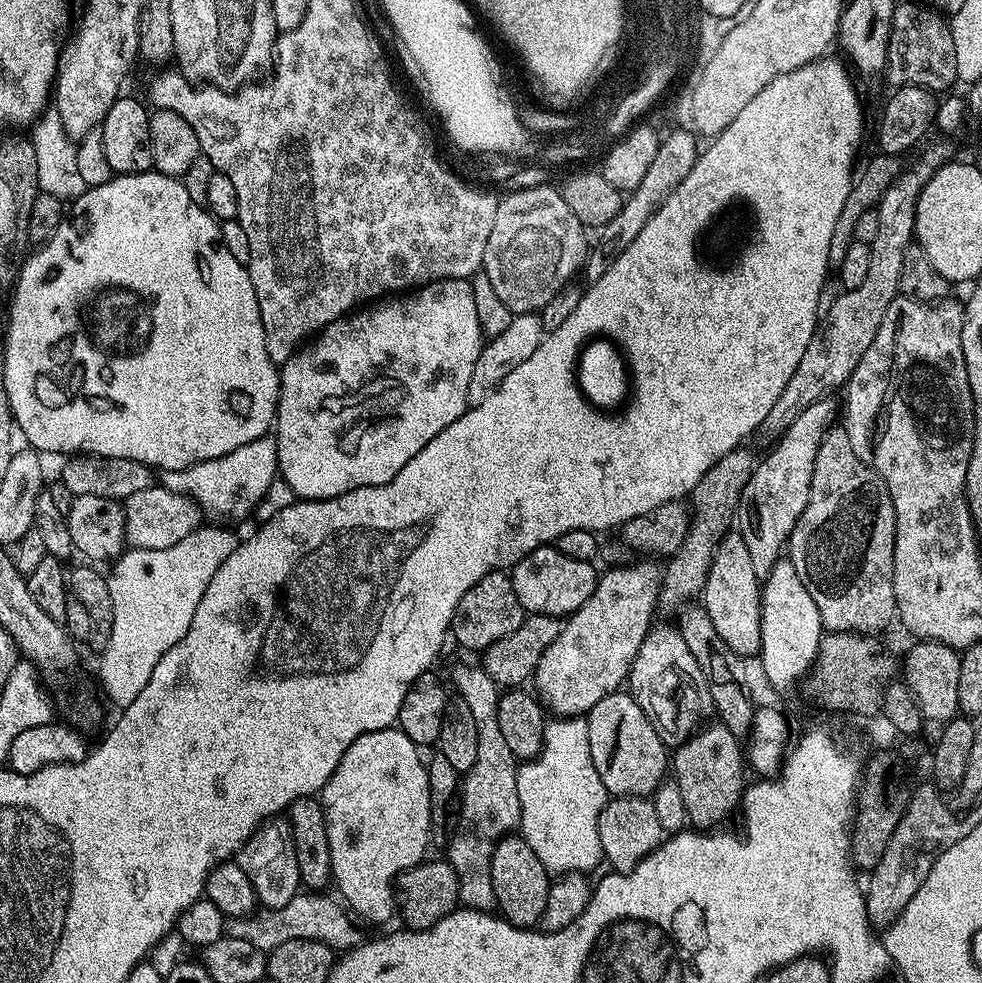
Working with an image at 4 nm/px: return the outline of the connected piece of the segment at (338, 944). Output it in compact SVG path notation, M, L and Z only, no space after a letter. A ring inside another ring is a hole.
M299 892L285 907L265 909L253 913L249 917L233 917L226 926L227 935L242 938L258 947L265 954L288 941L320 941L333 951L345 952L363 943L355 919L339 902L334 902L326 894Z

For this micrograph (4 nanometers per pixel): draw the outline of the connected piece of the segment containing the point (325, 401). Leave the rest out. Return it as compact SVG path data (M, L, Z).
M467 279L462 280L433 280L431 284L423 285L407 294L393 295L379 302L369 303L351 314L341 316L329 324L311 342L305 343L279 369L280 397L276 403L276 418L274 435L278 446L278 476L285 480L290 490L301 500L329 500L341 496L344 492L358 490L362 486L382 486L430 442L450 422L454 422L461 414L468 411L468 391L470 390L470 374L474 374L474 362L478 362L480 349L484 347L486 337L480 333L478 326L478 310L474 310L474 294L472 285Z

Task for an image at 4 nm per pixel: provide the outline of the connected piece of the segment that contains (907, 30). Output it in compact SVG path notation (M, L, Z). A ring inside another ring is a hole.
M912 2L897 3L894 20L891 22L884 74L885 77L888 76L891 87L894 88L912 85L922 86L931 92L939 92L938 90L946 92L959 79L951 25L937 11L923 6Z

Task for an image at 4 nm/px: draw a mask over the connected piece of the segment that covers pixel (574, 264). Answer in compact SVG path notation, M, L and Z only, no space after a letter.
M545 182L533 188L509 191L508 197L500 200L489 241L486 242L481 264L483 275L488 277L490 286L513 315L533 315L543 309L551 298L573 281L573 275L583 269L590 251L583 224L574 218L574 210L566 206L563 191L559 187L551 188L550 185Z

